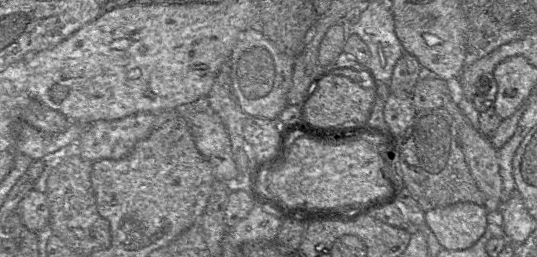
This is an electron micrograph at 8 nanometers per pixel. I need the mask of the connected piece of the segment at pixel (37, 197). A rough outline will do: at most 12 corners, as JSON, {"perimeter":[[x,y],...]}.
{"perimeter":[[31,190],[16,212],[28,231],[49,225],[45,193]]}

